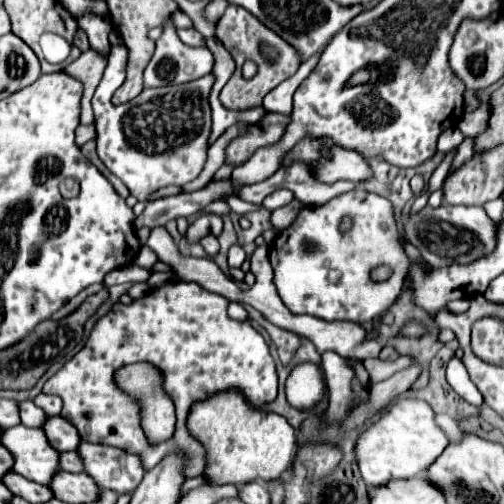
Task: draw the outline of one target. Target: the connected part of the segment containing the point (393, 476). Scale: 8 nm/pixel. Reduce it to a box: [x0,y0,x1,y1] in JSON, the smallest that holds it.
[357,398,449,488]

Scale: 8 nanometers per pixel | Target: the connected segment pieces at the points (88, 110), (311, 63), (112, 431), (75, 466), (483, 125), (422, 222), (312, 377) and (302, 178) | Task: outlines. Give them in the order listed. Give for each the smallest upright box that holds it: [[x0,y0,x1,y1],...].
[[65,50,107,124],[263,52,321,116],[43,282,277,478],[61,452,85,472],[457,102,491,138],[405,206,499,268],[285,362,325,410],[271,162,355,204]]

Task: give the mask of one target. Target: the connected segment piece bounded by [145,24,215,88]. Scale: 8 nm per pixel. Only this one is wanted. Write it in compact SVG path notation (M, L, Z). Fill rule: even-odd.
M167 24L163 30L163 36L157 40L155 54L145 70L145 86L147 88L157 88L157 86L169 86L169 84L185 84L191 82L199 76L205 76L213 70L215 58L209 52L209 48L191 48L179 40L175 34L173 24Z

